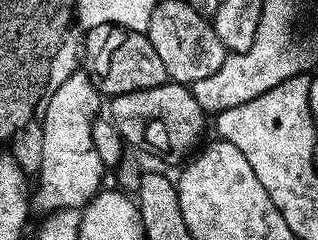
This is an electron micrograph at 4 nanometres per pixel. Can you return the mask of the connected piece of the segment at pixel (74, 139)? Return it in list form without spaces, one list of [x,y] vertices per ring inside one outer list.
[[[86,71],[70,75],[45,100],[40,115],[40,183],[39,189],[31,192],[31,210],[35,214],[45,215],[56,209],[81,210],[103,188],[104,167],[92,143],[92,127],[96,120],[94,112],[98,109],[98,100],[98,88]]]

